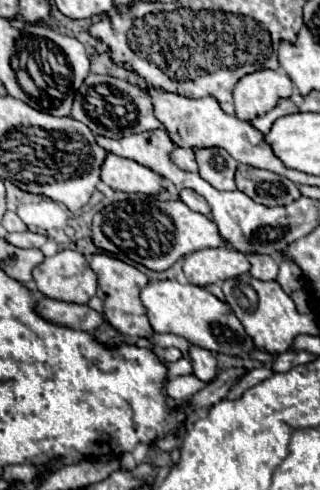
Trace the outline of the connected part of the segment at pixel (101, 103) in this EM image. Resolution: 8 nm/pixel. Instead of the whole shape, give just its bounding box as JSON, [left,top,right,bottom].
[70,75,160,139]

